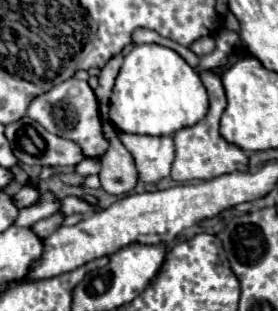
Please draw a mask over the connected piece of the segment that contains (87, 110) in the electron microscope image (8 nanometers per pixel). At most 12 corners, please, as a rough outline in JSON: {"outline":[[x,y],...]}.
{"outline":[[72,77],[32,99],[28,117],[100,159],[104,137],[88,81]]}

